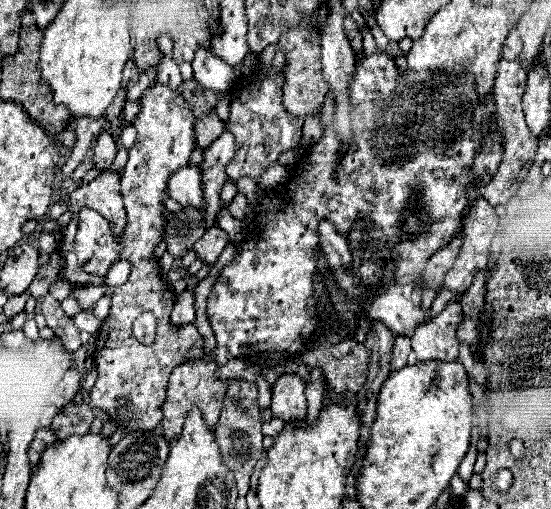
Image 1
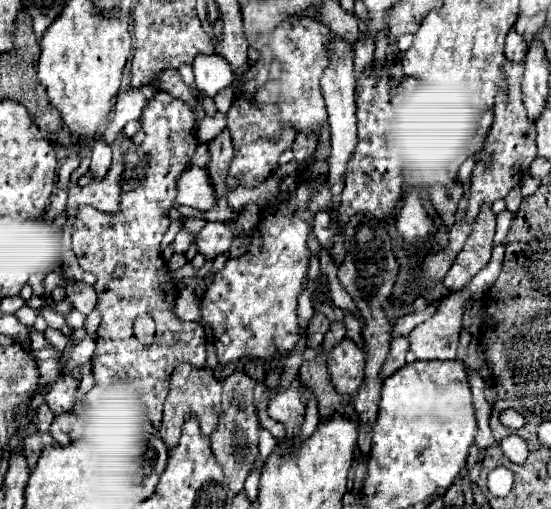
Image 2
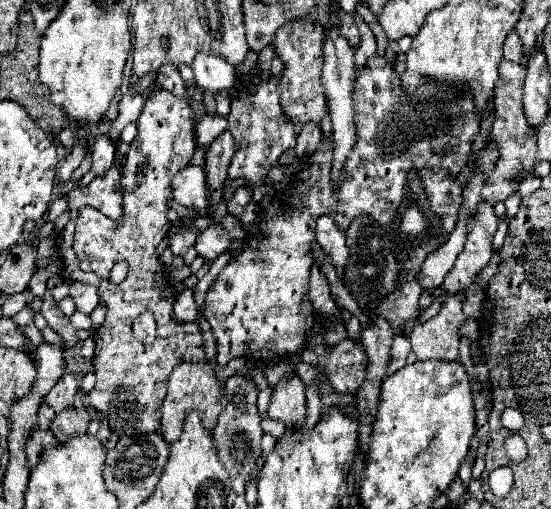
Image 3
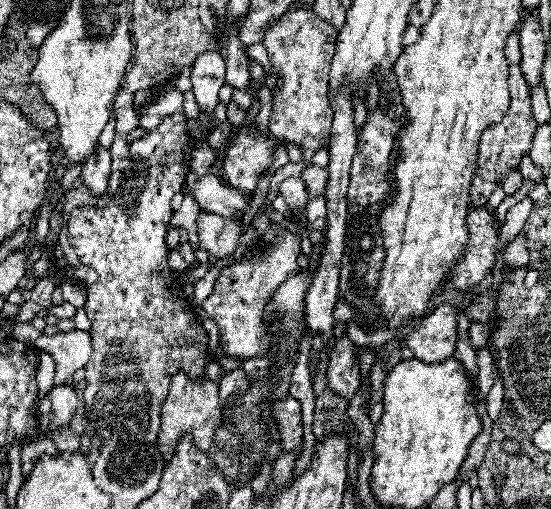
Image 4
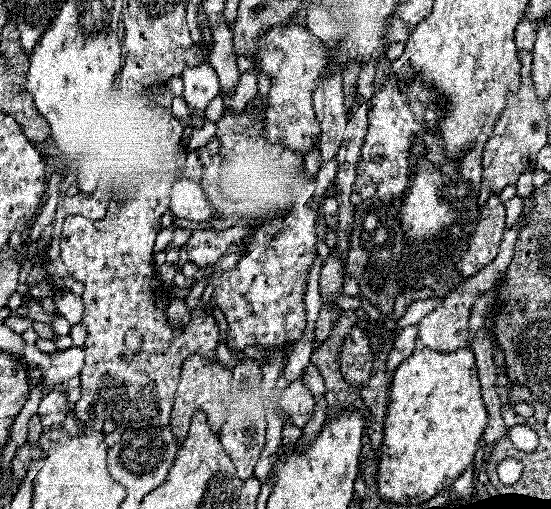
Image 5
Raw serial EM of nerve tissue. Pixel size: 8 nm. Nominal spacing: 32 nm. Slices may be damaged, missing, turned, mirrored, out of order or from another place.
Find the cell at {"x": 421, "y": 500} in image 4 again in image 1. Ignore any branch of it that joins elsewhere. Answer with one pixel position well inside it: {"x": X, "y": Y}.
{"x": 424, "y": 425}

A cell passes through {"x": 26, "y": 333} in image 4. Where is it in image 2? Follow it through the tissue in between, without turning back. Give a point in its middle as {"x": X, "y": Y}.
{"x": 9, "y": 325}

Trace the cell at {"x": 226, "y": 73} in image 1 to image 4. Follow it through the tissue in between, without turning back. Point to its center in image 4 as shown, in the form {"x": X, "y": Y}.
{"x": 208, "y": 72}

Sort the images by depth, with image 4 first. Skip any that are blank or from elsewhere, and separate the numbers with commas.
4, 5, 2, 3, 1

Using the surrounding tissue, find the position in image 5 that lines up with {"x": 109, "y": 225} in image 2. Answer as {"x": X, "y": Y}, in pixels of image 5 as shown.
{"x": 99, "y": 236}

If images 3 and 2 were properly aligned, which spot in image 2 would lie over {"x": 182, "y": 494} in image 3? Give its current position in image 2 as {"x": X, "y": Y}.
{"x": 182, "y": 494}

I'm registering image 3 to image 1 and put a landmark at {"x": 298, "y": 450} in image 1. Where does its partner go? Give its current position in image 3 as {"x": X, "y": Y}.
{"x": 298, "y": 450}

